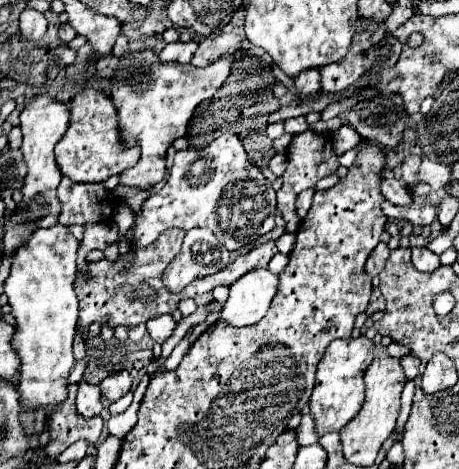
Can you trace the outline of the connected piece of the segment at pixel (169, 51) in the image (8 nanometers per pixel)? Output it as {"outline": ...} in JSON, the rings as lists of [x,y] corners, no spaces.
{"outline":[[[191,40],[189,44],[183,44],[183,42],[173,42],[173,44],[167,44],[161,52],[159,52],[159,58],[167,64],[167,62],[177,62],[177,64],[187,64],[193,56],[193,52],[197,50],[197,42]]]}

